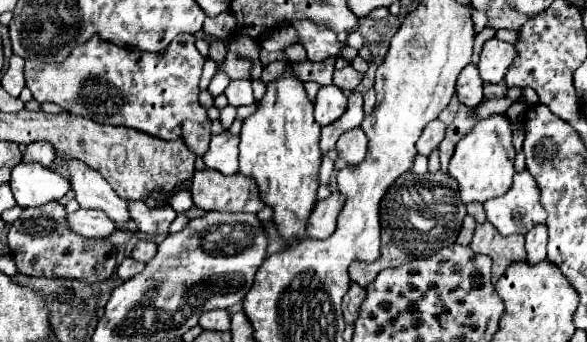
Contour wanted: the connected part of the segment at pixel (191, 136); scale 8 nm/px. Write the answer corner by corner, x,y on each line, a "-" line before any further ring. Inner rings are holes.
181,33
161,53
145,53
145,51
139,51
139,49
125,49
125,47
119,47
119,45
115,45
111,41
101,39
101,37
91,37
89,41
77,45
73,49
73,53
63,63
43,63
43,61
37,61
37,59
25,59
25,83
31,89
33,99
37,99
39,103
51,101
51,103
59,105
67,113
89,117
89,119
93,119
97,123
103,123
103,125
123,125
123,127
139,129
143,133
149,133
149,135
161,137
161,139
183,139
197,155
203,155
207,151
207,147
209,147
209,141
211,141
211,119
207,117
207,109
201,107
201,103
199,103
199,79
201,79
201,71
203,71
205,61
207,61
207,57
203,57
197,51
197,47
195,47
195,35
191,35
191,33

